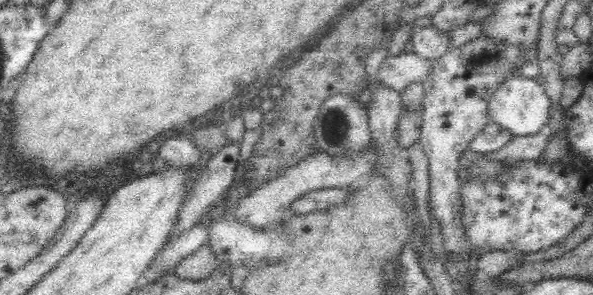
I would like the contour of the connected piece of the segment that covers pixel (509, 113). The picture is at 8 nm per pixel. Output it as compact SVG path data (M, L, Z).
M512 76L496 88L490 101L489 116L512 136L528 136L548 131L547 125L551 118L550 106L550 97L546 95L544 85L540 85L536 79Z

